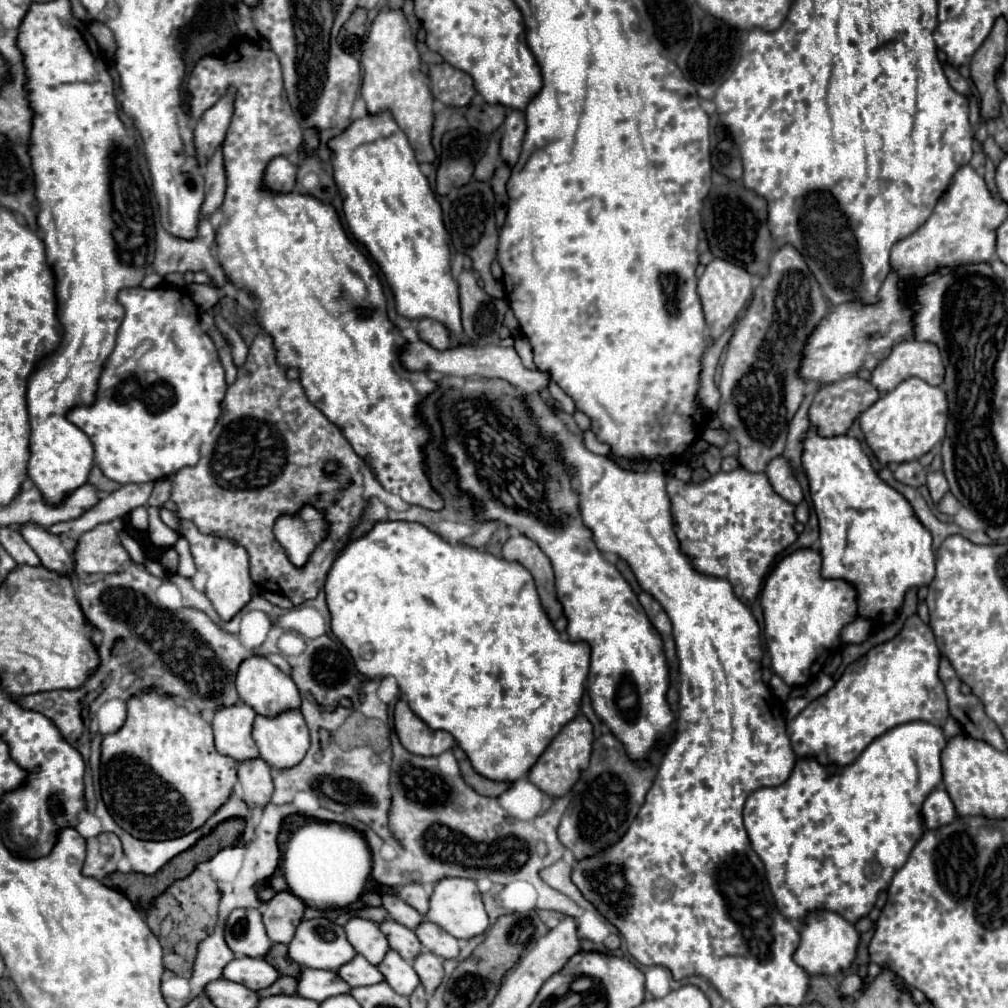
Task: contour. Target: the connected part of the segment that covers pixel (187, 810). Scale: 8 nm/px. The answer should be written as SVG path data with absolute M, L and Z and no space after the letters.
M147 691L141 697L127 701L127 721L113 733L105 735L101 745L101 795L115 817L115 823L129 835L143 841L167 841L183 837L199 829L221 805L227 803L237 783L237 763L219 755L213 743L213 729L201 717L189 713L167 695Z

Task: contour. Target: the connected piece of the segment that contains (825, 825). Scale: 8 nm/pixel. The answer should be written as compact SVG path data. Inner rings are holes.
M911 721L911 723L903 723L903 725L897 725L889 731L885 731L883 735L879 735L877 739L873 739L865 751L859 755L859 759L853 763L853 765L847 765L847 767L841 767L839 773L837 769L831 771L821 771L821 765L813 759L799 759L791 777L779 785L779 787L763 787L759 791L753 791L745 803L745 811L743 811L743 819L745 819L745 829L749 833L749 839L751 839L751 845L755 849L755 853L761 857L763 865L765 865L765 871L767 871L767 881L769 881L769 887L771 887L771 893L775 897L775 903L777 903L777 909L781 911L781 915L785 919L793 919L793 921L799 921L803 923L803 919L807 917L807 913L811 911L835 911L839 913L843 919L847 919L849 923L857 923L861 917L867 917L869 911L873 909L875 901L877 901L877 895L881 891L885 891L891 883L891 877L895 875L895 871L899 871L899 867L903 867L903 863L907 861L907 855L911 853L911 849L915 847L915 843L923 837L925 833L925 823L923 823L923 815L921 815L921 807L927 799L927 795L941 783L943 779L943 773L941 773L941 751L945 749L947 745L947 739L943 735L943 729L941 727L935 727L927 721Z

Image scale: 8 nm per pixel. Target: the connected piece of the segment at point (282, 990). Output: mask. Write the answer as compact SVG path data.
M279 977L271 987L259 991L261 997L271 997L271 995L295 995L297 991L297 979L295 977Z

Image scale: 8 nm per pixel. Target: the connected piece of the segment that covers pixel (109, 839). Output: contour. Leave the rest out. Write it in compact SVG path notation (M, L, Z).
M101 833L93 839L87 839L87 855L81 873L85 877L103 879L117 869L117 861L123 857L123 847L117 835Z

